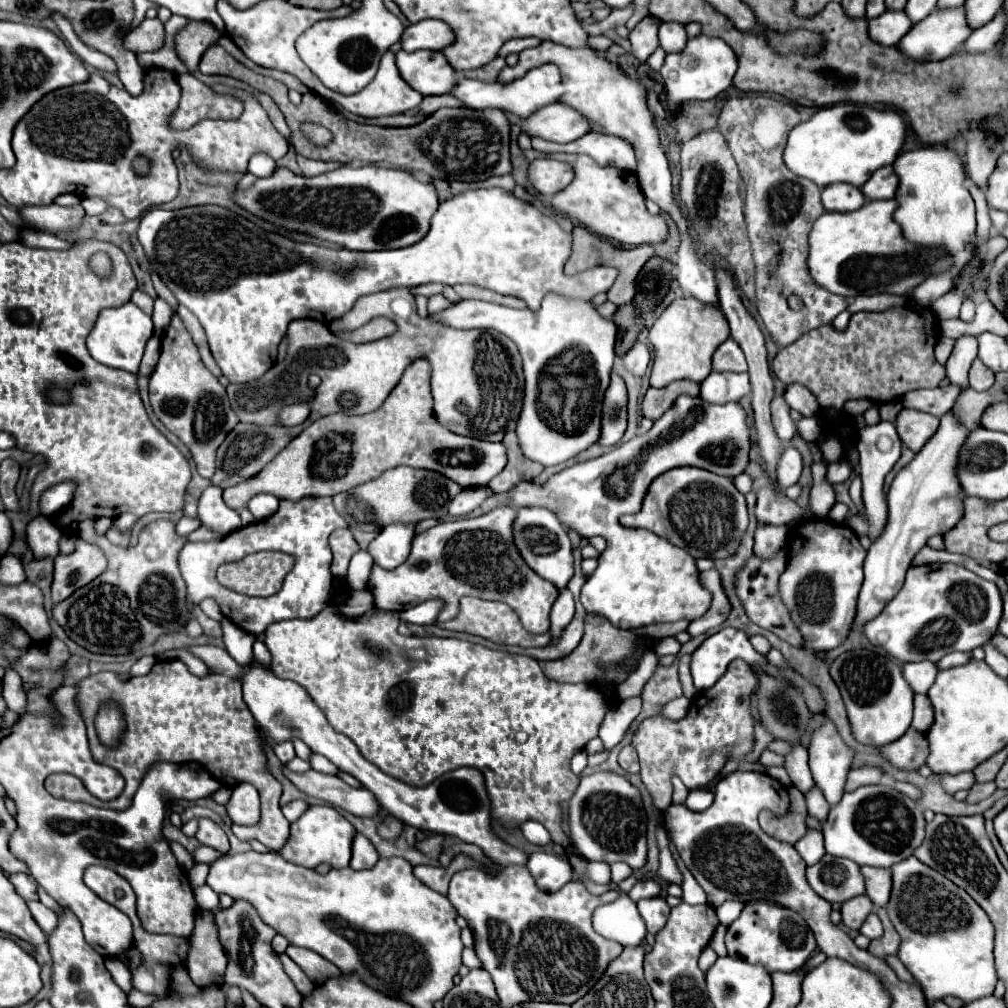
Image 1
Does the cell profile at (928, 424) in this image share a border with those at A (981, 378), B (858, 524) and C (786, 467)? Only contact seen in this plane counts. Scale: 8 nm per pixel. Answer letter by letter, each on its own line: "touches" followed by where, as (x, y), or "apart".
A: apart
B: touches (898, 434)
C: apart

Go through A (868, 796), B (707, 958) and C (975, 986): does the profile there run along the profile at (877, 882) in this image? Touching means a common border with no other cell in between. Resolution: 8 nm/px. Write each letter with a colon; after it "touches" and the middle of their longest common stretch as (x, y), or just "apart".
A: touches (875, 866)
B: apart
C: touches (890, 888)

